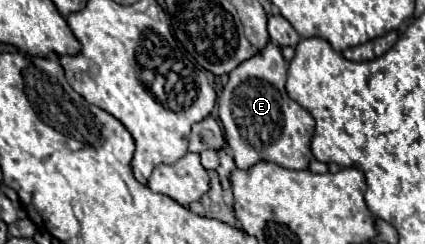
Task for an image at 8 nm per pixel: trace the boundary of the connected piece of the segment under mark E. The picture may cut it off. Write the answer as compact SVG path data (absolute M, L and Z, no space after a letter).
M269 43L259 55L231 71L217 107L229 153L239 169L249 169L259 161L271 161L285 169L307 169L313 157L311 139L315 133L315 119L287 95L285 83L287 61L275 43Z

